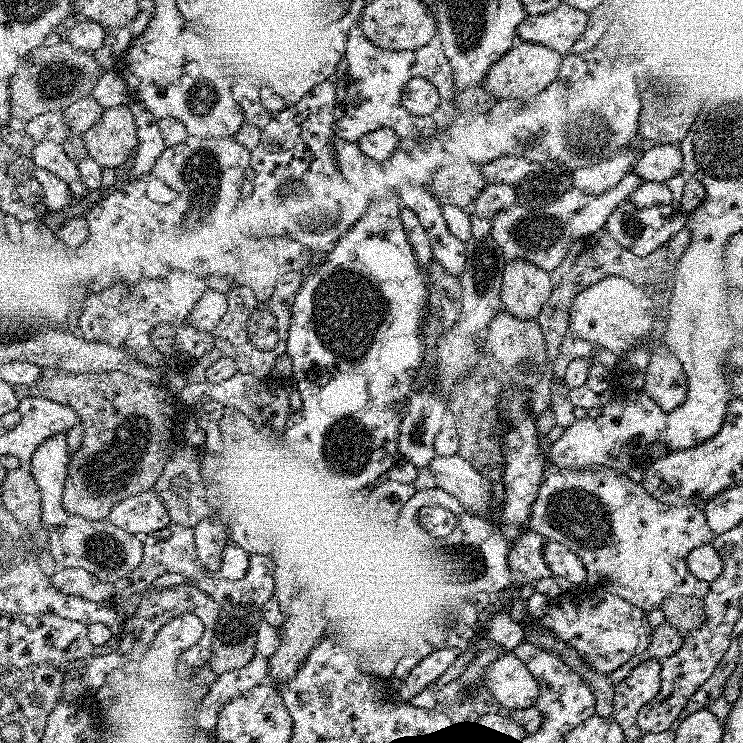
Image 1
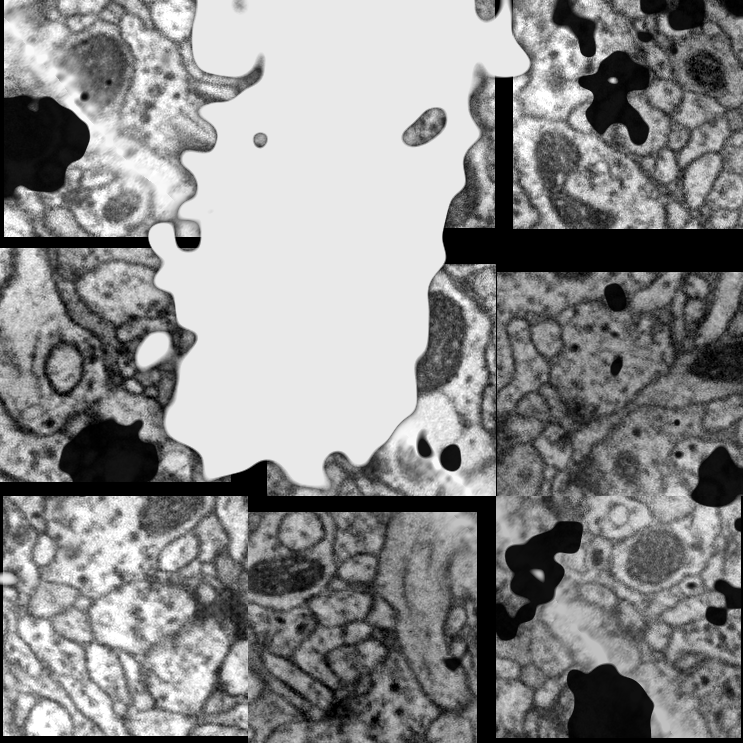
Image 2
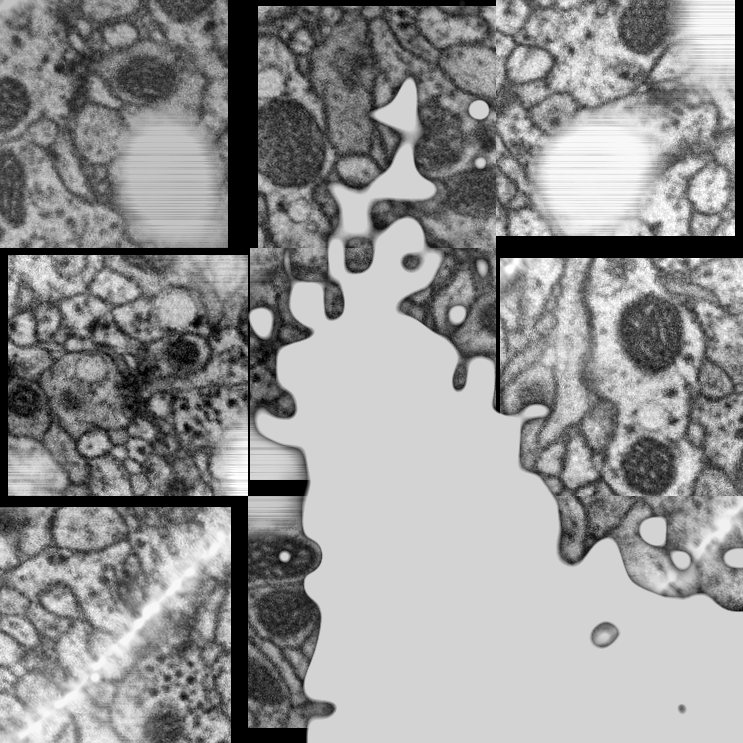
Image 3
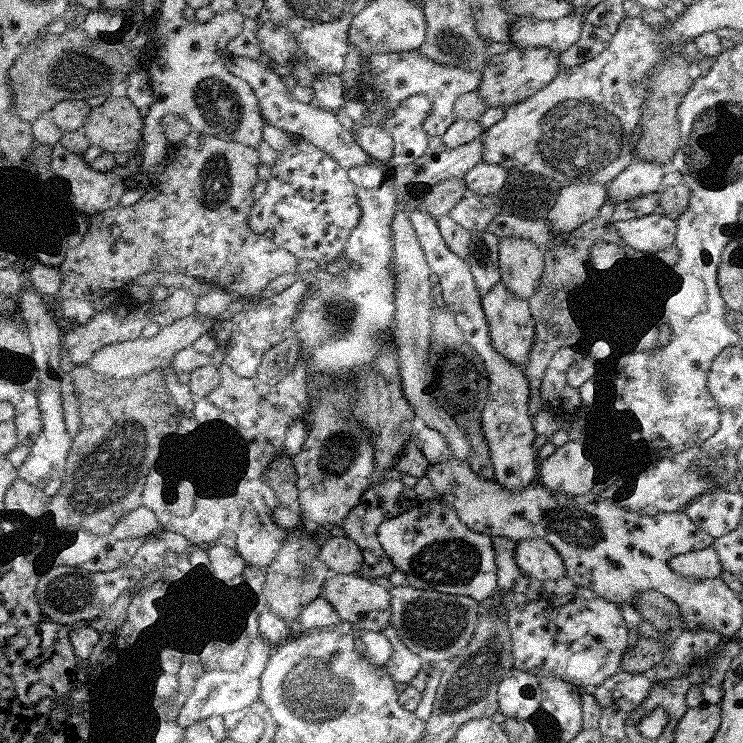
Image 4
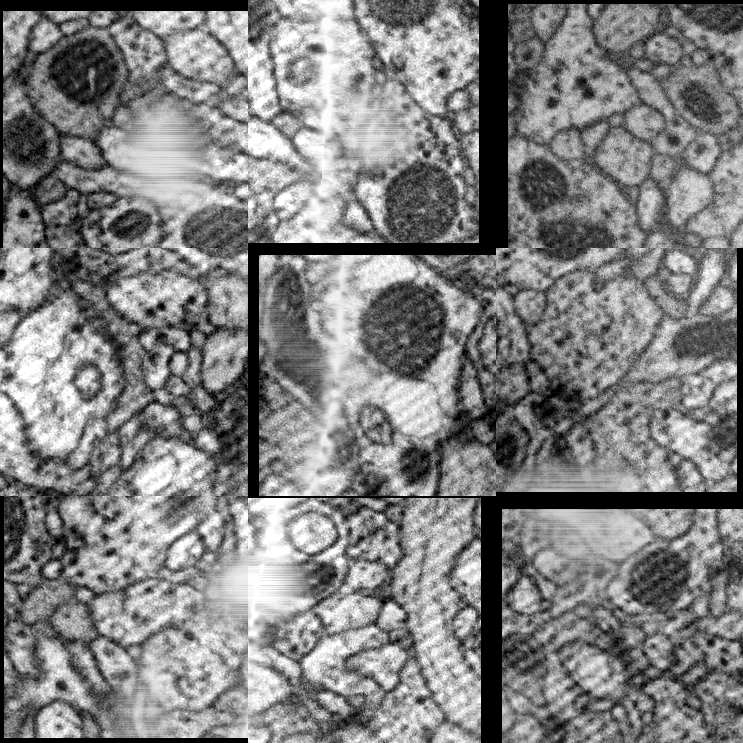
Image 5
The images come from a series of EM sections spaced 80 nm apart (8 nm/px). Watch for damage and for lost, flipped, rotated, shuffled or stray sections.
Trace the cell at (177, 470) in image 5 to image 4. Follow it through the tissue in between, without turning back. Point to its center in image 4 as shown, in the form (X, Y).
(619, 554)

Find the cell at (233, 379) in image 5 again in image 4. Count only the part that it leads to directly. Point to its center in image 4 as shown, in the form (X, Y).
(512, 326)

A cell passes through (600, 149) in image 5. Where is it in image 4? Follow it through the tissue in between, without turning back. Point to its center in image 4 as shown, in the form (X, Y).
(117, 125)

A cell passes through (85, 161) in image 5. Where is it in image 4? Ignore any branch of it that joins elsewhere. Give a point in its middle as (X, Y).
(640, 179)

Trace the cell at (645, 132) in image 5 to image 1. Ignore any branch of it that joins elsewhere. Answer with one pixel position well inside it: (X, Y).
(80, 116)

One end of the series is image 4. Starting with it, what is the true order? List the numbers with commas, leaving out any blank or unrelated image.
4, 3, 1, 2, 5

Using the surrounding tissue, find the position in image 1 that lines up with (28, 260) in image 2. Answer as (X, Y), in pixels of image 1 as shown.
(700, 279)

